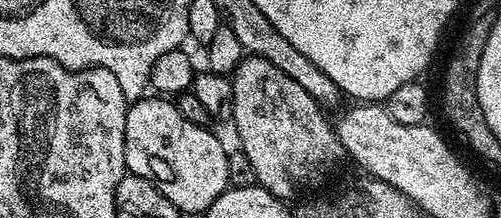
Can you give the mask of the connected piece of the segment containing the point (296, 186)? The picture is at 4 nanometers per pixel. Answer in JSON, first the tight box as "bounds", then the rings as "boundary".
{"bounds":[232,55,343,201],"boundary":[[[247,55],[240,61],[232,73],[232,121],[238,131],[240,150],[248,154],[248,162],[252,162],[252,170],[256,170],[256,181],[261,187],[267,188],[279,200],[289,201],[289,196],[297,194],[301,188],[322,180],[334,168],[338,159],[343,159],[342,143],[338,141],[335,125],[326,121],[323,105],[318,104],[288,74],[276,70],[272,62],[259,56]]]}

